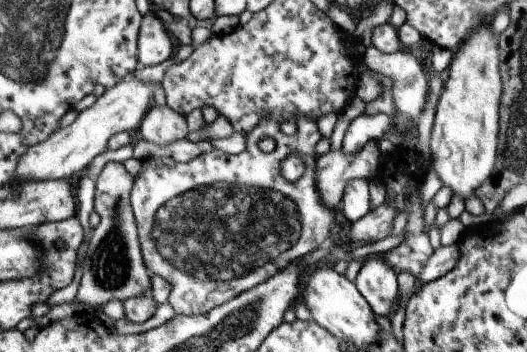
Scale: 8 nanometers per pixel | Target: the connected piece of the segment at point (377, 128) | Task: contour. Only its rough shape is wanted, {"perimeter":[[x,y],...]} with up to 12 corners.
{"perimeter":[[388,114],[358,116],[346,132],[346,154],[391,135]]}

